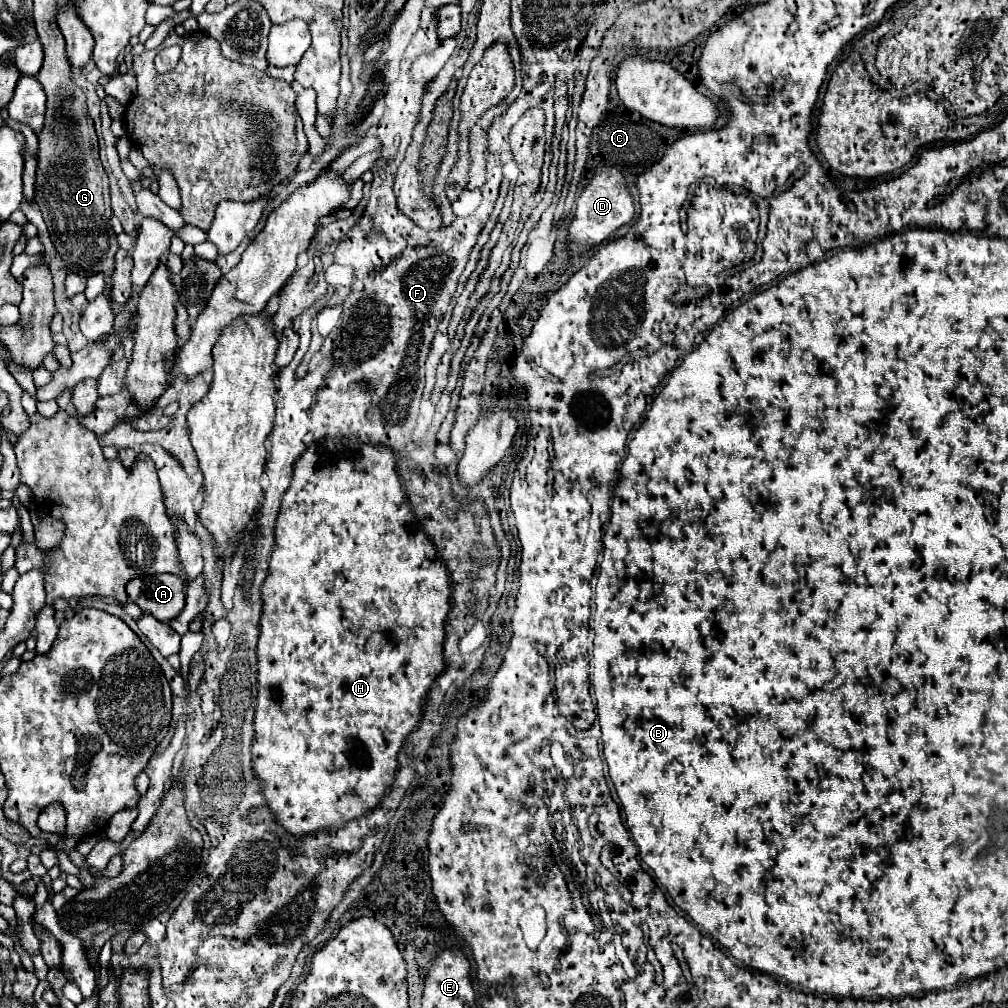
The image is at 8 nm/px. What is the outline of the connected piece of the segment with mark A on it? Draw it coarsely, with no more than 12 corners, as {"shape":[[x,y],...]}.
{"shape":[[176,574],[134,578],[128,596],[160,622],[176,618],[186,600]]}

